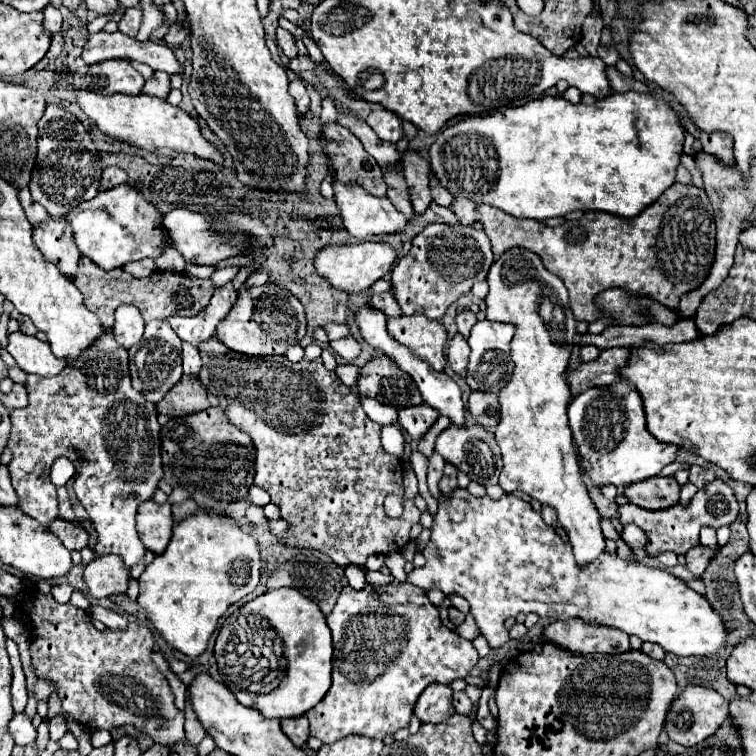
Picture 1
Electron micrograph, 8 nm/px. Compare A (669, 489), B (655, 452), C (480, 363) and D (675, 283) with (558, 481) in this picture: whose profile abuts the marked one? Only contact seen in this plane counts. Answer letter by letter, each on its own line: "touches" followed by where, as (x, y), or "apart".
A: apart
B: touches (569, 424)
C: touches (510, 347)
D: touches (547, 270)

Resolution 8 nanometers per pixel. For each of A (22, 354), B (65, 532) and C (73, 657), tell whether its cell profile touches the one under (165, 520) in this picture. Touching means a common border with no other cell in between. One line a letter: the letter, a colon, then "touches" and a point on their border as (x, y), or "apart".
A: apart
B: apart
C: apart

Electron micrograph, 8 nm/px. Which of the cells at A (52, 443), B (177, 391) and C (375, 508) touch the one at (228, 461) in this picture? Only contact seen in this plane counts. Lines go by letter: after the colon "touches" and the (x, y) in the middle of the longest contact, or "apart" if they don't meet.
A: touches (160, 452)
B: touches (191, 414)
C: touches (249, 438)

